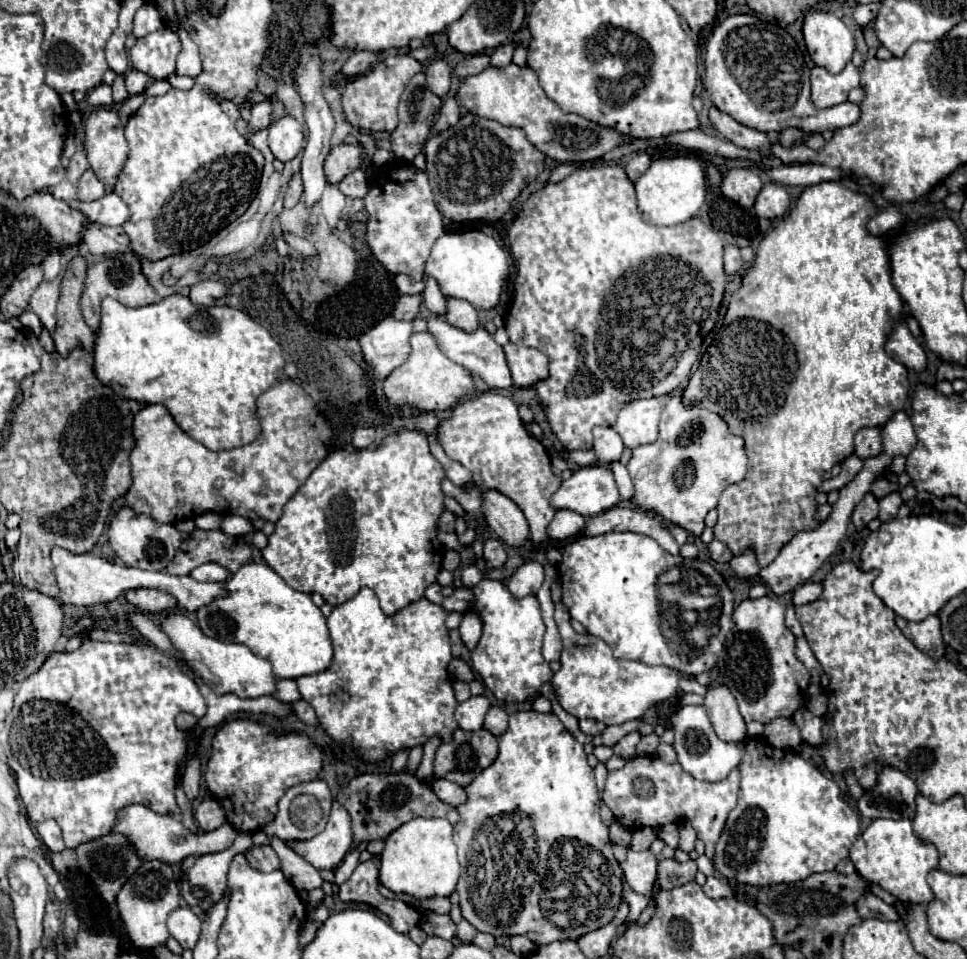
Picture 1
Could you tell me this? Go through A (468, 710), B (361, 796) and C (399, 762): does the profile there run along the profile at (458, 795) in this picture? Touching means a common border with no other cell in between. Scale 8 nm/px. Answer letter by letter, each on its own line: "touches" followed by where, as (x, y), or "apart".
A: apart
B: touches (440, 799)
C: apart

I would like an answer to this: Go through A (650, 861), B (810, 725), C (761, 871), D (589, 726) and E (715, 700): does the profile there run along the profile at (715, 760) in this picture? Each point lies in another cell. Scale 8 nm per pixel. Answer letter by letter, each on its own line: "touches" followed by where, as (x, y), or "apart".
A: apart
B: apart
C: touches (742, 758)
D: apart
E: touches (714, 730)

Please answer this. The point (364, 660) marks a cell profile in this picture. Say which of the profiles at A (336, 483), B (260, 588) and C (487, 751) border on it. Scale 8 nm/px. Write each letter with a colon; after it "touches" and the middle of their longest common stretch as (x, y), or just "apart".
A: touches (379, 602)
B: touches (332, 654)
C: touches (451, 736)

